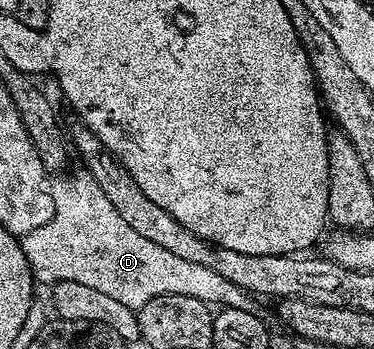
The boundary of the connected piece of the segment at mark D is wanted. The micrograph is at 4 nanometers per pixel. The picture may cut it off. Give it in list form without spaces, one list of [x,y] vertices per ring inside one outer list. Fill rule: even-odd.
[[[66,171],[52,181],[51,222],[20,237],[21,249],[27,254],[38,285],[52,286],[61,280],[79,282],[79,286],[91,286],[134,310],[151,302],[151,298],[187,294],[187,298],[199,298],[210,306],[258,311],[259,300],[253,293],[242,291],[235,282],[227,282],[227,278],[215,274],[215,270],[187,262],[131,230],[119,210],[107,202],[107,194],[99,190],[99,182],[87,171],[73,171]]]

